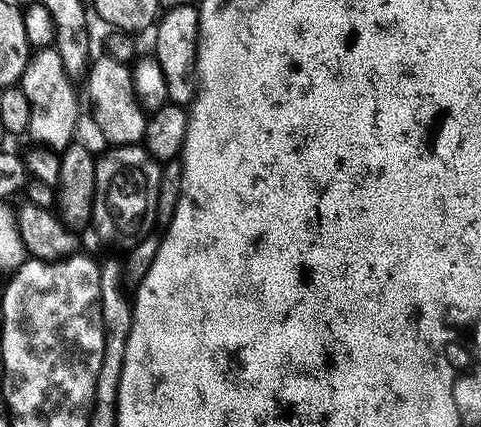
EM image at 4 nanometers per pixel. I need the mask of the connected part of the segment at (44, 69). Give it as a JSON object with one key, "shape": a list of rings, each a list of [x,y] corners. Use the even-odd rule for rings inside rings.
{"shape":[[[56,46],[42,47],[34,50],[30,54],[27,65],[23,69],[23,77],[20,84],[23,94],[27,96],[27,105],[31,105],[31,125],[29,126],[28,138],[33,138],[34,144],[42,148],[56,151],[58,153],[65,150],[70,143],[74,142],[77,131],[77,118],[81,115],[81,107],[77,104],[77,91],[74,80],[69,78],[67,69],[63,69],[63,57],[59,57]]]}

